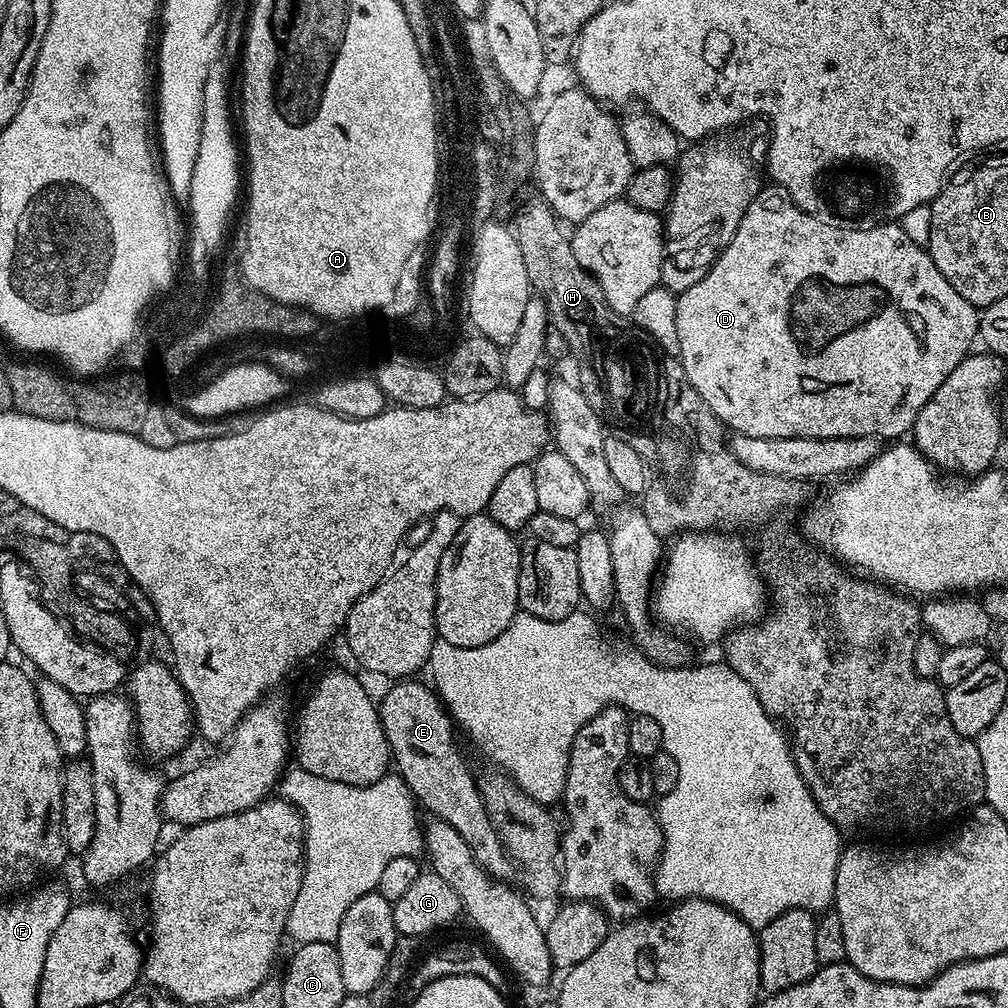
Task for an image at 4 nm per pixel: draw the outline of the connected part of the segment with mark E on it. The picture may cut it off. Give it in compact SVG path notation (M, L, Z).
M416 678L401 679L378 700L380 721L395 771L407 782L417 805L425 813L450 822L450 826L466 838L474 858L487 872L497 878L508 878L514 869L513 861L490 822L476 785L476 776L468 769L456 745L458 732L454 721L439 695L427 683L419 684L418 681Z

